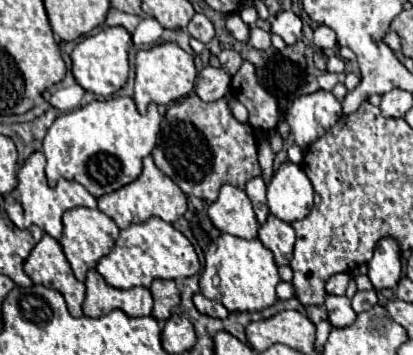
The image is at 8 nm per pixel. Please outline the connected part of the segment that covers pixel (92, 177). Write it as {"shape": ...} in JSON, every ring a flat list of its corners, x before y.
{"shape":[[132,97,92,101,56,117,42,141,48,183,54,185,58,179,78,181,94,197,112,193,132,183,142,173,142,159,150,155,156,145,160,121,162,115,154,103,148,105,146,115,140,115]]}

